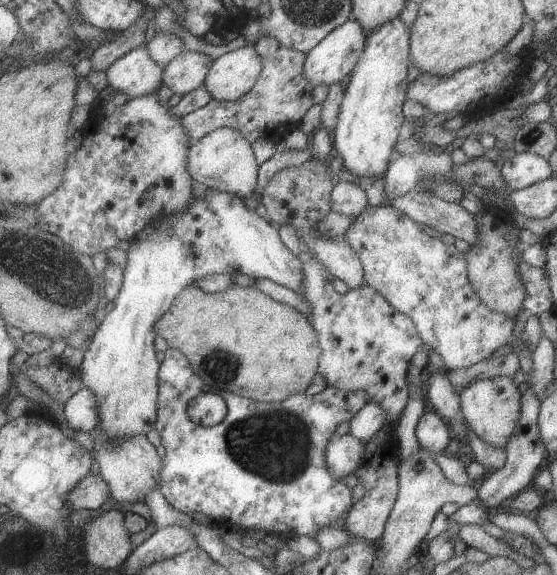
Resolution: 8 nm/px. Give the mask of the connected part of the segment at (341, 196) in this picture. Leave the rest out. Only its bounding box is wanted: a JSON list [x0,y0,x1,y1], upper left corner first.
[333,181,370,218]

